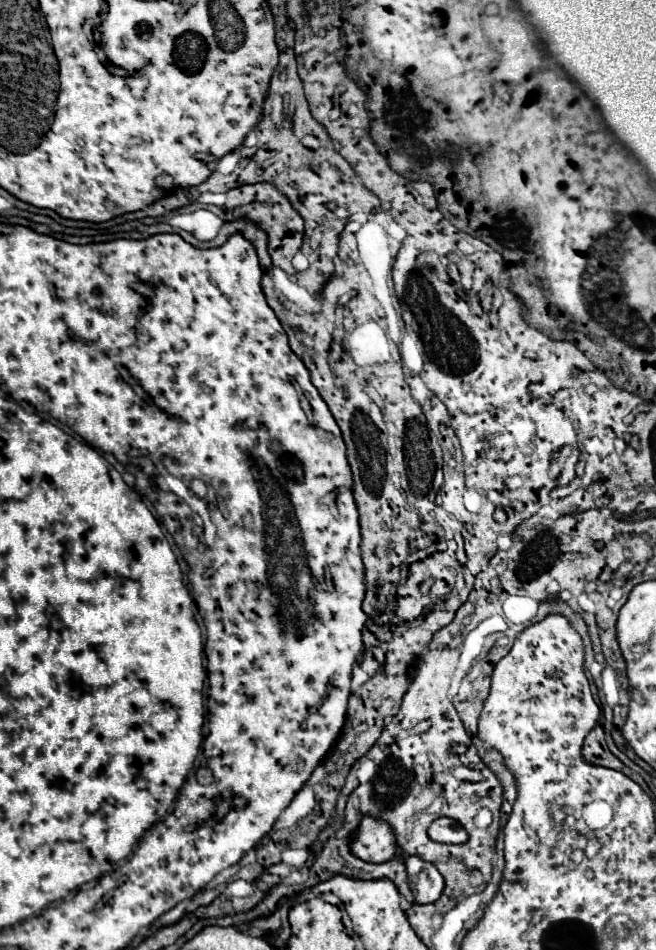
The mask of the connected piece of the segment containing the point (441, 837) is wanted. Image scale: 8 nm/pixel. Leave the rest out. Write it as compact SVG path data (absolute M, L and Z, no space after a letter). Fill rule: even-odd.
M448 817L436 819L428 829L428 837L435 842L446 844L461 844L468 840L464 827Z

